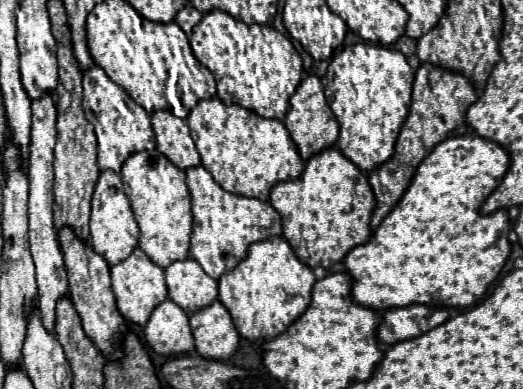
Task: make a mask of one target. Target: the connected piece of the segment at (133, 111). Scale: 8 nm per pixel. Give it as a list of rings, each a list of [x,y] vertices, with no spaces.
[[[90,65],[86,71],[84,71],[84,111],[86,111],[86,117],[92,121],[94,129],[96,129],[96,137],[98,137],[98,167],[100,171],[114,171],[114,173],[120,173],[120,167],[124,163],[124,159],[136,151],[150,151],[156,147],[156,137],[154,137],[154,131],[152,131],[152,125],[150,125],[150,115],[144,111],[144,107],[140,107],[122,87],[118,87],[106,73],[102,67],[98,65]]]

